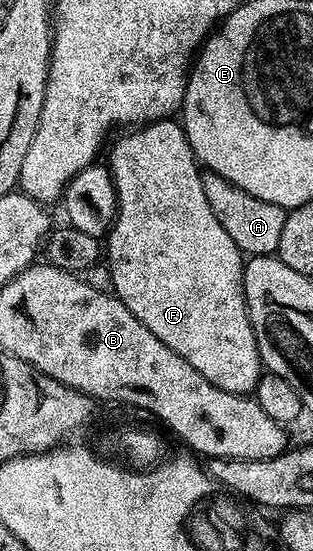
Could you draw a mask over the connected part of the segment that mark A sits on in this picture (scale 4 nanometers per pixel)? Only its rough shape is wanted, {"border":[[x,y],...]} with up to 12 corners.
{"border":[[204,172],[205,199],[244,255],[278,254],[288,210]]}

